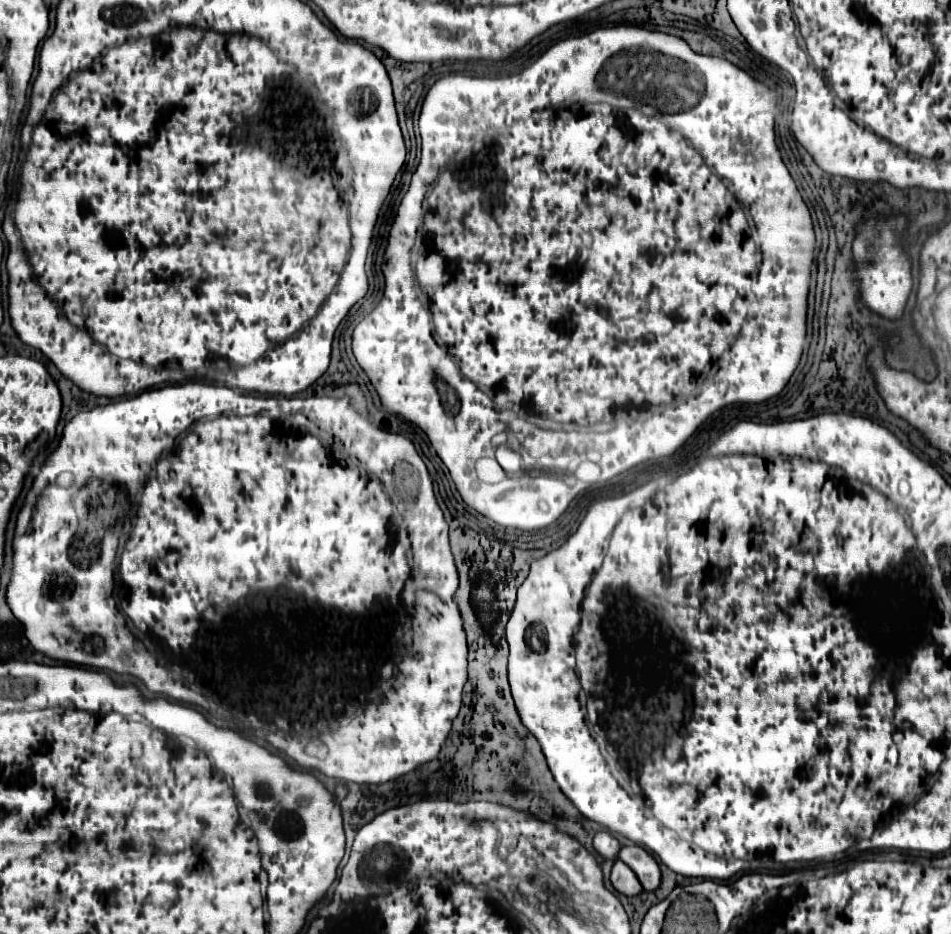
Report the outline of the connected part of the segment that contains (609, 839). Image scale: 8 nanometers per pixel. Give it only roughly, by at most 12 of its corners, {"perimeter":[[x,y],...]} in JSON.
{"perimeter":[[609,831],[597,833],[595,851],[615,861],[621,843]]}

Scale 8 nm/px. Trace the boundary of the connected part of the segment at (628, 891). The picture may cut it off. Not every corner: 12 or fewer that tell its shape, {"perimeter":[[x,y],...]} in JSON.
{"perimeter":[[619,859],[611,883],[619,893],[637,897],[643,893],[637,875]]}

